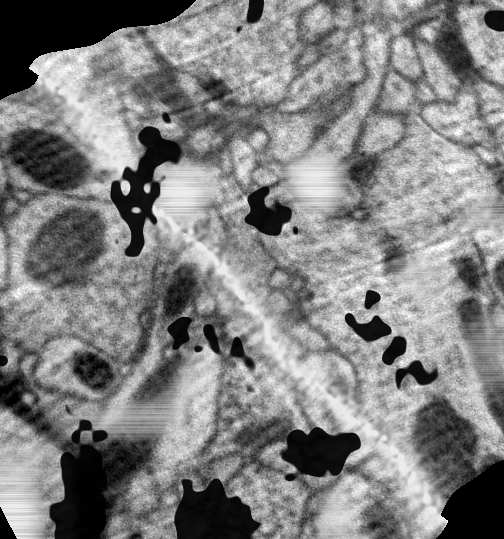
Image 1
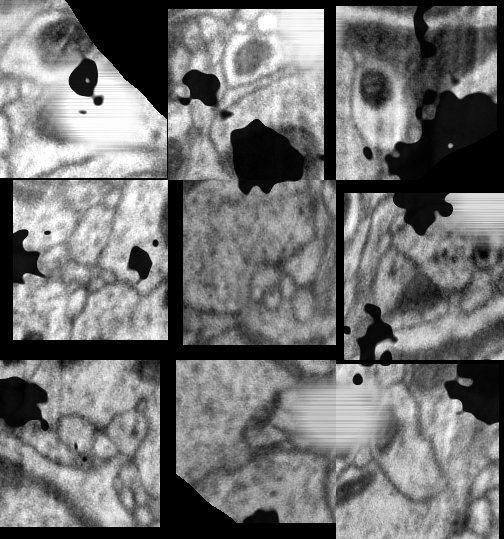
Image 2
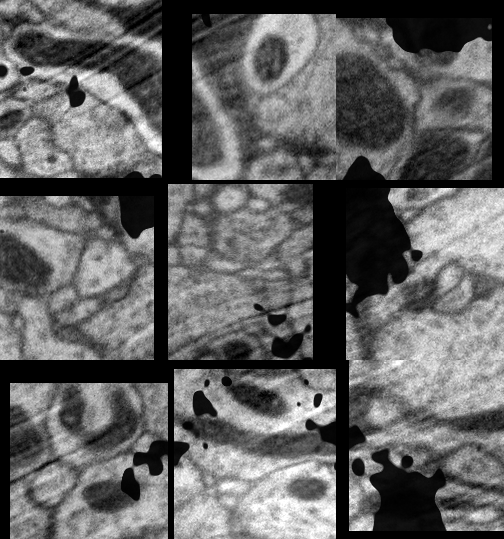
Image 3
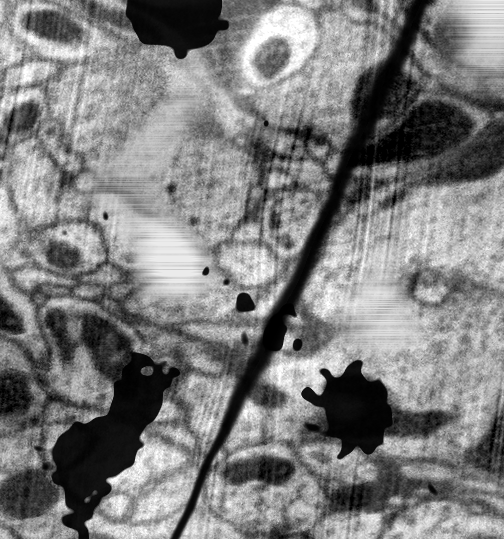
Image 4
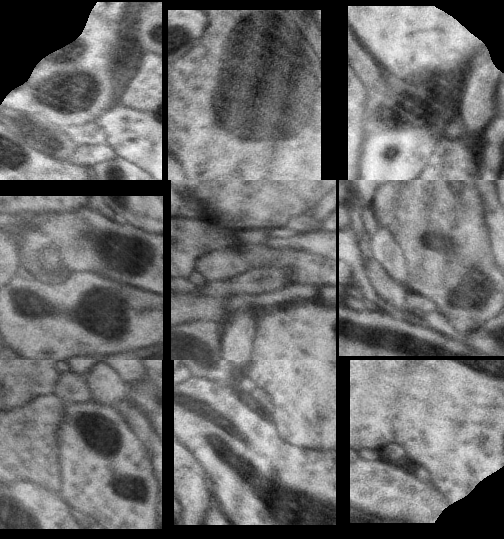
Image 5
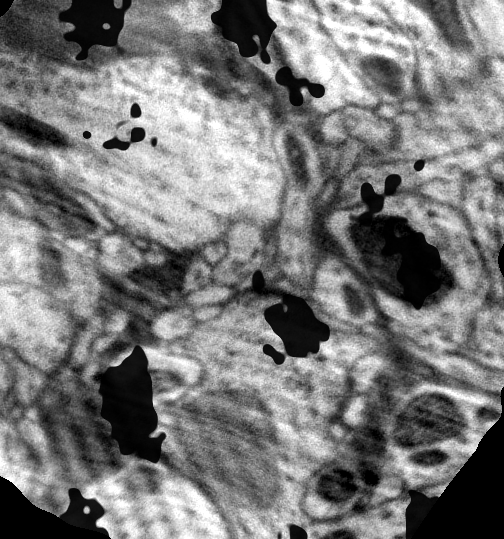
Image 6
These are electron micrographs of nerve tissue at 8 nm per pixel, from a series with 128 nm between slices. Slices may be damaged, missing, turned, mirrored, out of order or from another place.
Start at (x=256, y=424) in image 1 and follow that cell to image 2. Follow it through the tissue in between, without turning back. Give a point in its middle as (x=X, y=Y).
(x=435, y=235)

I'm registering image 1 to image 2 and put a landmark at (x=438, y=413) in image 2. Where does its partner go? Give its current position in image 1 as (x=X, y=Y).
(x=490, y=410)

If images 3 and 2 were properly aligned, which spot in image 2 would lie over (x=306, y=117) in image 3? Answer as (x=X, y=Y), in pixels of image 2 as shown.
(x=313, y=76)

